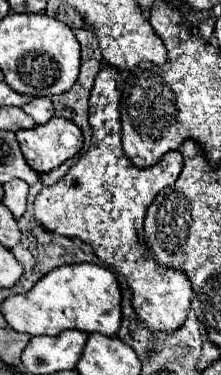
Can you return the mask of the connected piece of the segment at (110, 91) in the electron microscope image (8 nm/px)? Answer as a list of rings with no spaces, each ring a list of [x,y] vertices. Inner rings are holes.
[[[103,65],[103,69],[97,73],[95,85],[93,85],[93,91],[91,91],[91,97],[89,97],[89,123],[91,123],[91,129],[93,129],[93,143],[91,143],[89,151],[83,153],[83,155],[79,157],[79,161],[77,161],[77,163],[75,163],[75,165],[73,165],[73,167],[55,183],[55,185],[43,187],[43,189],[41,189],[41,193],[39,193],[37,199],[35,199],[35,219],[37,219],[47,231],[53,231],[53,233],[59,233],[59,235],[65,235],[65,237],[71,237],[71,239],[77,237],[77,239],[81,239],[83,243],[91,245],[91,247],[93,247],[93,253],[95,253],[105,265],[109,265],[109,267],[113,267],[115,271],[123,273],[125,279],[127,279],[127,283],[129,283],[129,287],[131,287],[131,291],[133,291],[133,309],[135,309],[135,313],[139,315],[139,319],[143,321],[143,325],[147,325],[149,329],[175,331],[175,329],[179,329],[179,327],[183,325],[183,321],[187,319],[189,307],[191,307],[191,281],[187,281],[187,275],[179,273],[179,269],[177,269],[177,271],[175,271],[175,269],[163,269],[163,265],[159,265],[157,261],[153,261],[151,251],[147,249],[145,237],[143,237],[143,219],[145,219],[147,205],[151,205],[153,197],[155,197],[163,187],[173,185],[173,183],[177,181],[177,177],[179,177],[179,173],[181,173],[181,167],[183,167],[183,157],[181,157],[179,151],[171,151],[171,153],[165,153],[165,155],[159,159],[159,163],[155,163],[153,167],[139,169],[139,167],[131,165],[129,157],[127,157],[127,155],[123,153],[123,149],[121,149],[121,117],[119,117],[119,99],[121,99],[121,93],[119,93],[119,89],[117,89],[117,79],[115,79],[115,75],[119,75],[119,71],[117,71],[115,67],[111,67],[111,65]]]

